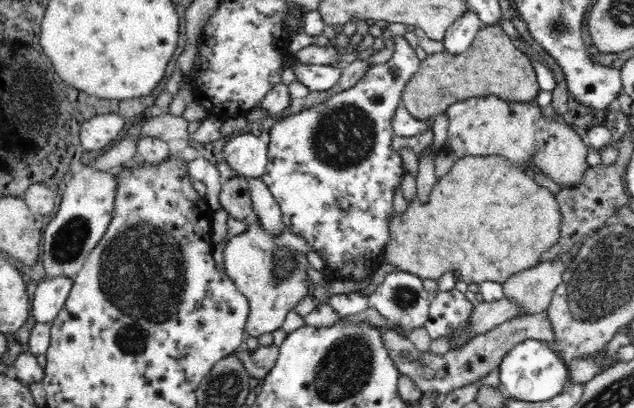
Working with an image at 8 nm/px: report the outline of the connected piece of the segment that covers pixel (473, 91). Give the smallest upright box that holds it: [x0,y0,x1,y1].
[403,24,541,122]

